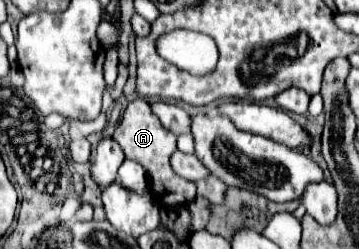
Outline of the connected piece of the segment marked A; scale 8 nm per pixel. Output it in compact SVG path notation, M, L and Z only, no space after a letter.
M136 98L128 104L120 124L114 130L112 136L120 148L124 150L128 160L138 162L150 176L150 192L154 196L164 196L164 198L156 198L156 202L164 208L178 208L184 204L190 204L196 198L196 184L188 182L184 178L180 178L172 166L170 166L170 156L176 152L176 136L172 132L168 132L160 120L154 116L154 112L150 110L150 104L142 98Z

